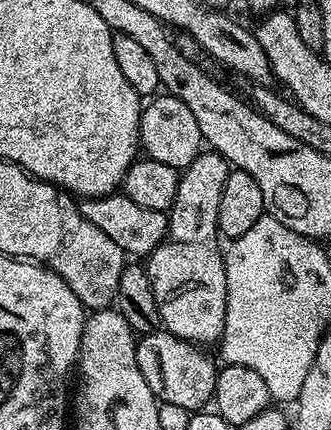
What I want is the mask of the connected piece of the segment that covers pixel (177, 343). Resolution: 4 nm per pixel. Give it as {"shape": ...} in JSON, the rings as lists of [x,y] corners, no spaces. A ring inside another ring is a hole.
{"shape":[[[160,327],[153,333],[142,334],[136,340],[137,367],[141,367],[141,376],[149,383],[155,400],[160,403],[174,403],[176,407],[185,407],[192,411],[202,410],[212,404],[215,395],[215,375],[217,364],[206,348],[192,345],[177,335],[168,333]]]}

